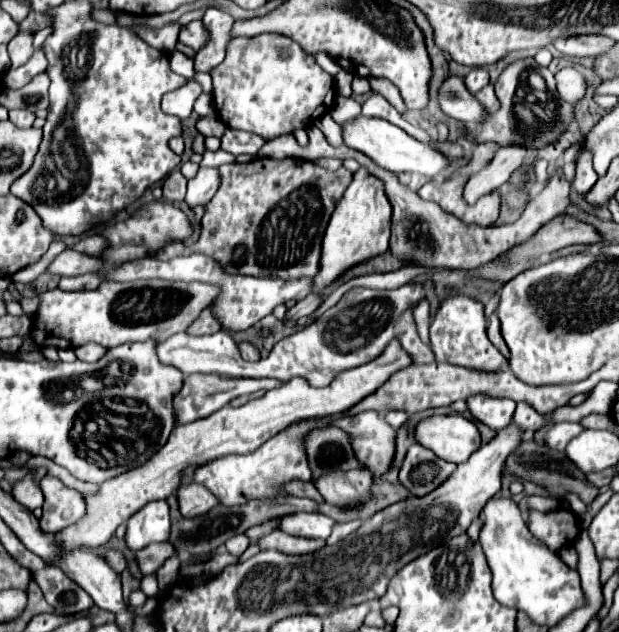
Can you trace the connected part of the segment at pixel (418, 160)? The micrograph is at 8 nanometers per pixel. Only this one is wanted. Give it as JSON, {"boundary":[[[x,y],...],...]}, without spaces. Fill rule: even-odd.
{"boundary":[[[358,115],[354,119],[348,119],[348,121],[340,123],[340,127],[342,127],[342,141],[344,141],[344,145],[348,145],[350,149],[356,149],[356,151],[368,155],[382,169],[388,169],[388,171],[394,171],[394,173],[412,171],[412,173],[422,173],[426,177],[436,177],[448,165],[448,159],[444,159],[430,145],[416,141],[406,131],[402,131],[400,127],[392,125],[386,119]]]}

